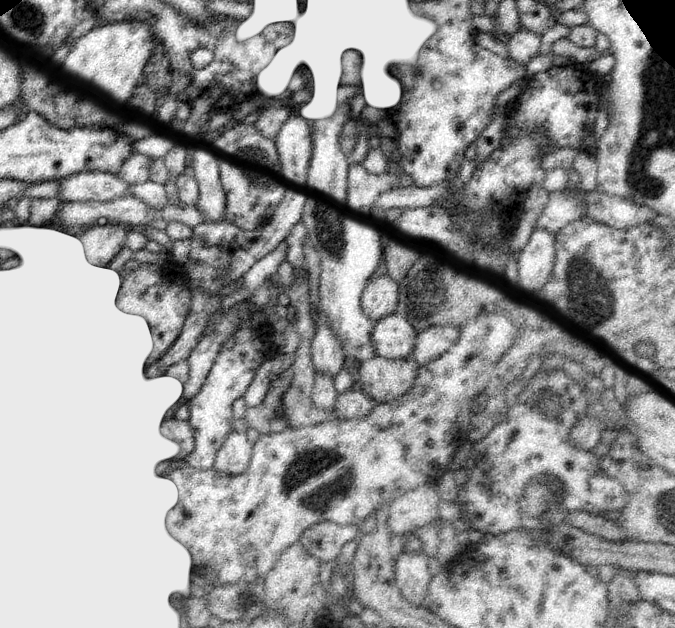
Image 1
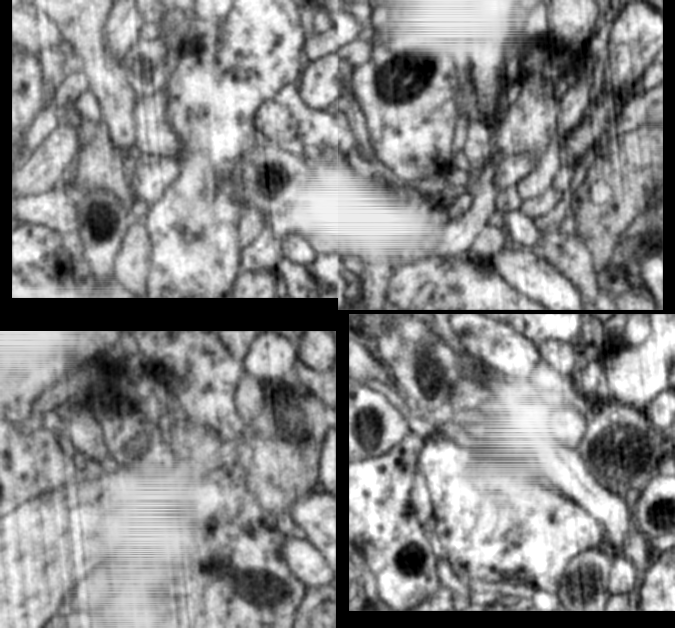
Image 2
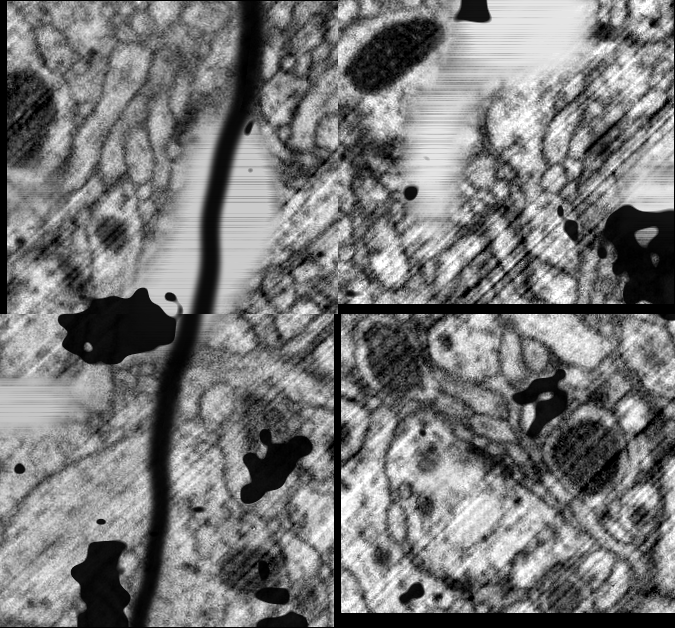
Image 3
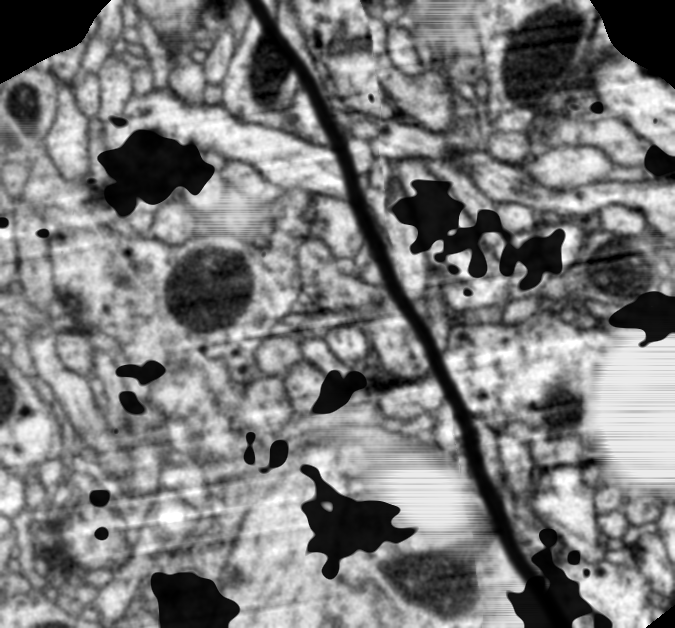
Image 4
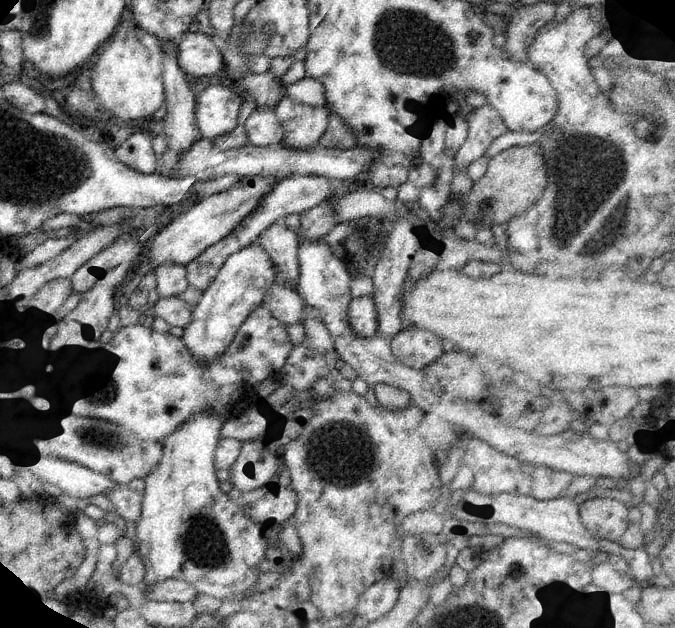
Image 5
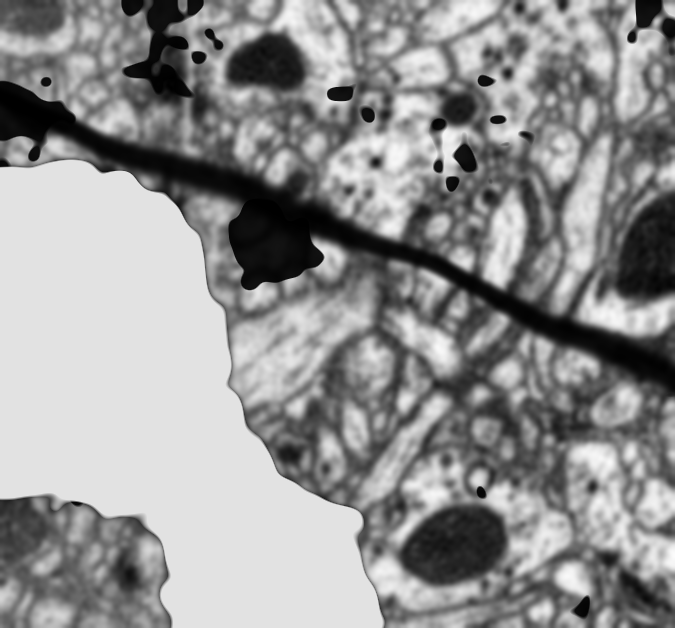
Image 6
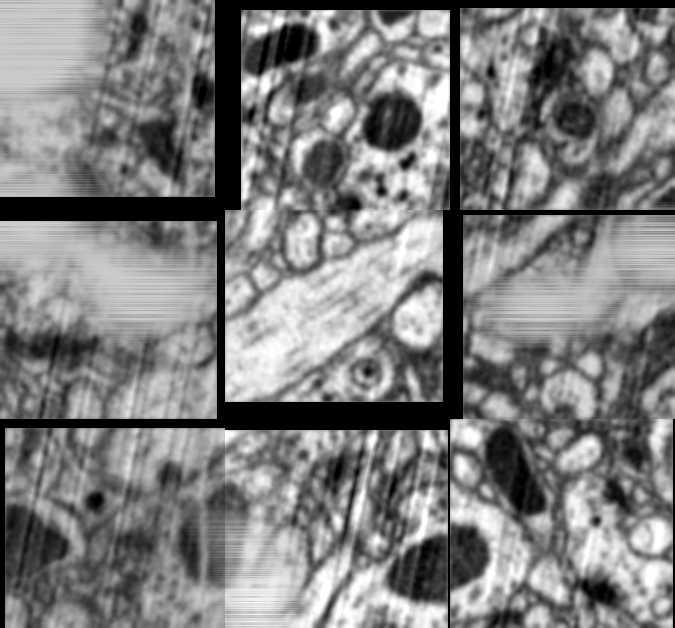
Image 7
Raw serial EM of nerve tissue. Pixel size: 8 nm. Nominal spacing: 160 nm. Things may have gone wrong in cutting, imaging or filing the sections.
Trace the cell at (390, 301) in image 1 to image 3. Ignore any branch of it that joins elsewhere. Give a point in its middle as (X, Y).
(296, 316)

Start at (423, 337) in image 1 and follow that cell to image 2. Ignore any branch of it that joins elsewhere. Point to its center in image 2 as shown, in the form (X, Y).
(250, 396)

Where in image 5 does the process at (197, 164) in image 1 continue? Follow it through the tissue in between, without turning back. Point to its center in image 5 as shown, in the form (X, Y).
(137, 152)

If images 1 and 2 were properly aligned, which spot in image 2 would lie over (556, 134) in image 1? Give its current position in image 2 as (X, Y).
(399, 593)

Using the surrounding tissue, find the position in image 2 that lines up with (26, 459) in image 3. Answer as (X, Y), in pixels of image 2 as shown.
(8, 474)

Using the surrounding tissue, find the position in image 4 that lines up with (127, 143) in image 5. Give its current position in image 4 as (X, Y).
(541, 140)

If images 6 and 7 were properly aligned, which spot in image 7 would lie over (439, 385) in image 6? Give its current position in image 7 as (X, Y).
(425, 385)

